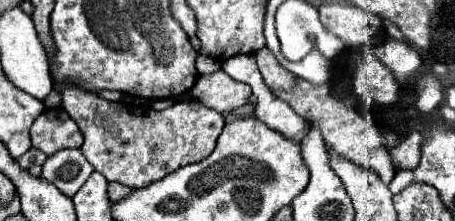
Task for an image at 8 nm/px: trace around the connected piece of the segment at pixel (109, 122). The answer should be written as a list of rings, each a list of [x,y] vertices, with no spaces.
[[[72,84],[62,90],[62,108],[74,118],[84,134],[82,154],[86,160],[108,178],[128,188],[142,188],[166,174],[204,160],[216,146],[224,128],[224,116],[196,102],[176,102],[166,110],[134,106],[128,102],[108,102],[96,94],[84,92]]]

